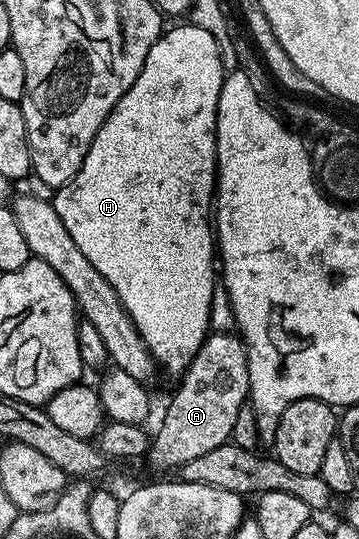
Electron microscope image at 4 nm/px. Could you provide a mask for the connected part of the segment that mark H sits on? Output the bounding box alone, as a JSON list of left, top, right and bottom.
[52,23,223,375]

